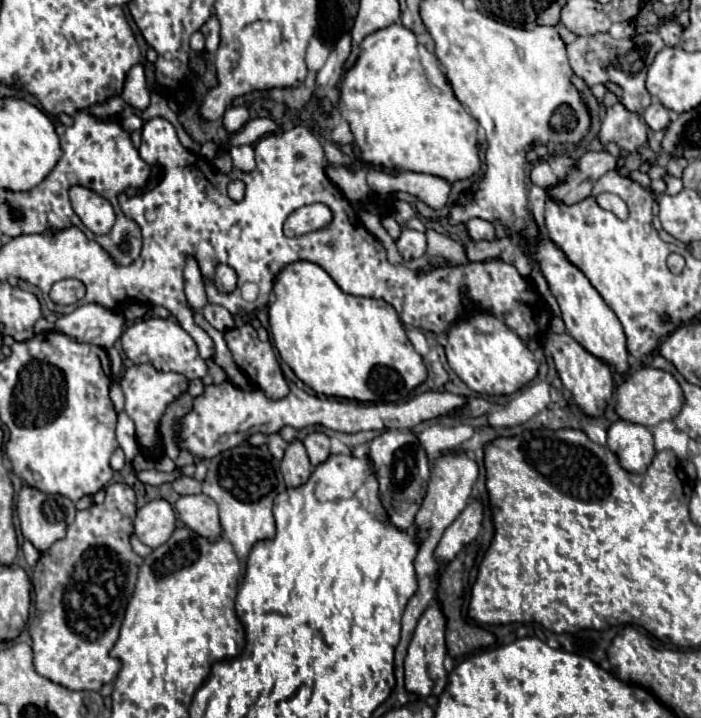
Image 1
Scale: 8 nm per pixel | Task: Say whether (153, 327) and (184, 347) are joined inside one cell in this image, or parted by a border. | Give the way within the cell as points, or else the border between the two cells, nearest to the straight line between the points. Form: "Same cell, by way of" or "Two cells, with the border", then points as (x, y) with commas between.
Same cell, by way of (166, 343)

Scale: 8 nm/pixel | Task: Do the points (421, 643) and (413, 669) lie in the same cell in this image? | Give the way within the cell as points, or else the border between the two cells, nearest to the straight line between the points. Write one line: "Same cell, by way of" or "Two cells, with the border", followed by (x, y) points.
Same cell, by way of (413, 646)

